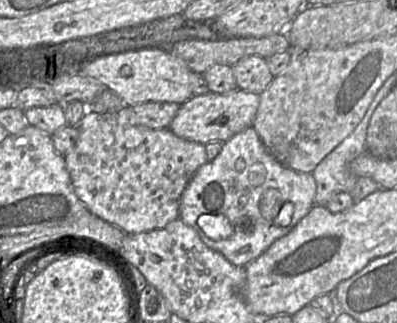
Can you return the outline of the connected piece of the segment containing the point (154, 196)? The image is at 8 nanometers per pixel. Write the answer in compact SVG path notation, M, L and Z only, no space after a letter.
M124 106L116 112L106 113L98 113L87 109L77 127L79 130L78 142L74 149L64 156L64 161L76 196L92 214L118 227L126 234L138 234L160 229L179 218L180 198L184 189L197 170L208 162L205 145L177 137L168 128L149 129L137 125L135 123L135 114L132 112L131 107L128 106Z

